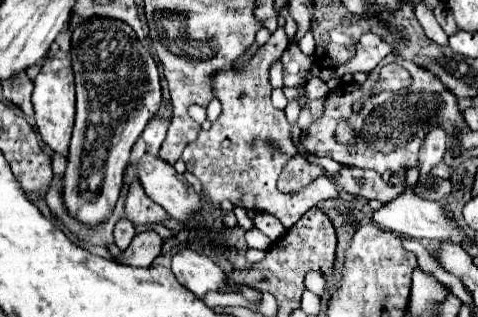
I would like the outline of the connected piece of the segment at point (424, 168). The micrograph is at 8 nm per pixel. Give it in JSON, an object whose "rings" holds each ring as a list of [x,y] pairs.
{"rings":[[[440,126],[430,128],[420,148],[420,178],[430,176],[430,168],[436,166],[446,152],[446,132]]]}

